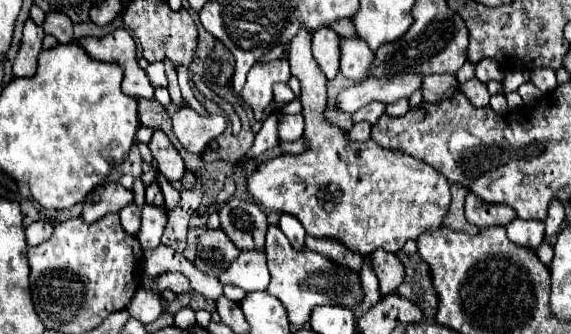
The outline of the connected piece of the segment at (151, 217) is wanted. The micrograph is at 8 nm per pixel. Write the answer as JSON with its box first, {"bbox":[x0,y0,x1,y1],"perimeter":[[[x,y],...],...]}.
{"bbox":[137,204,168,250],"perimeter":[[[144,204],[142,208],[142,228],[140,228],[137,238],[142,249],[152,250],[161,244],[161,236],[168,222],[168,212],[160,206]]]}

